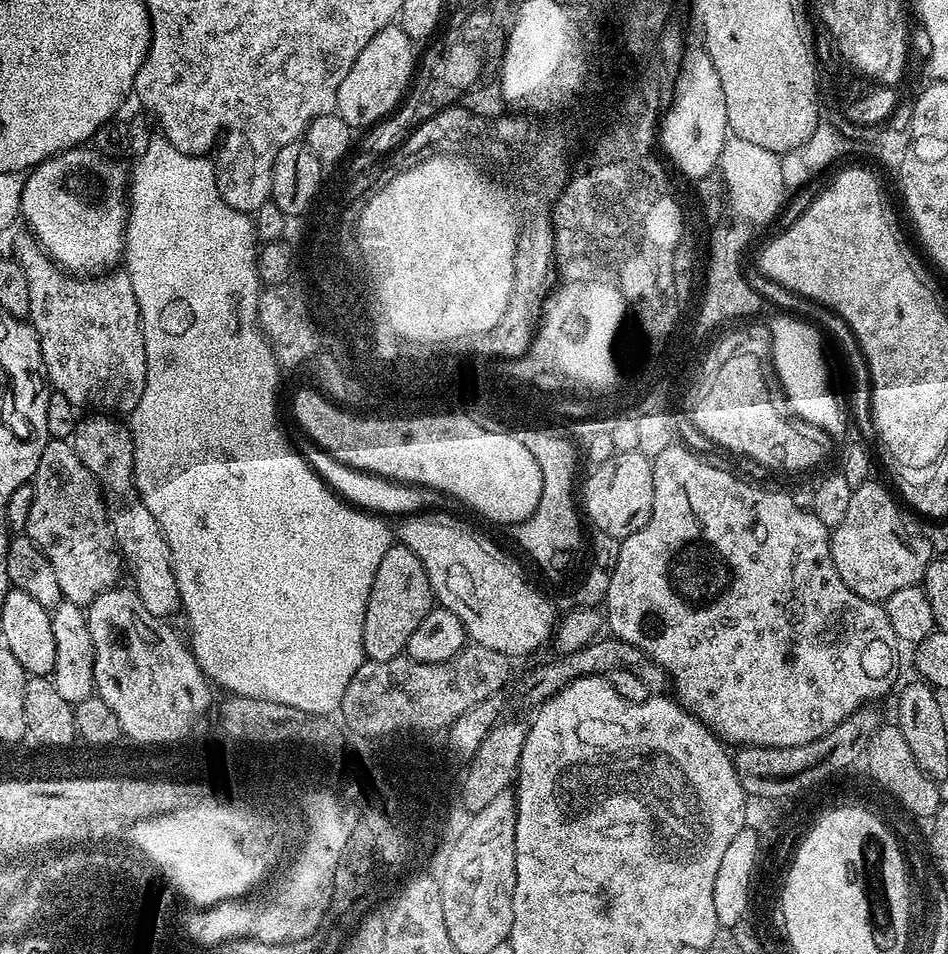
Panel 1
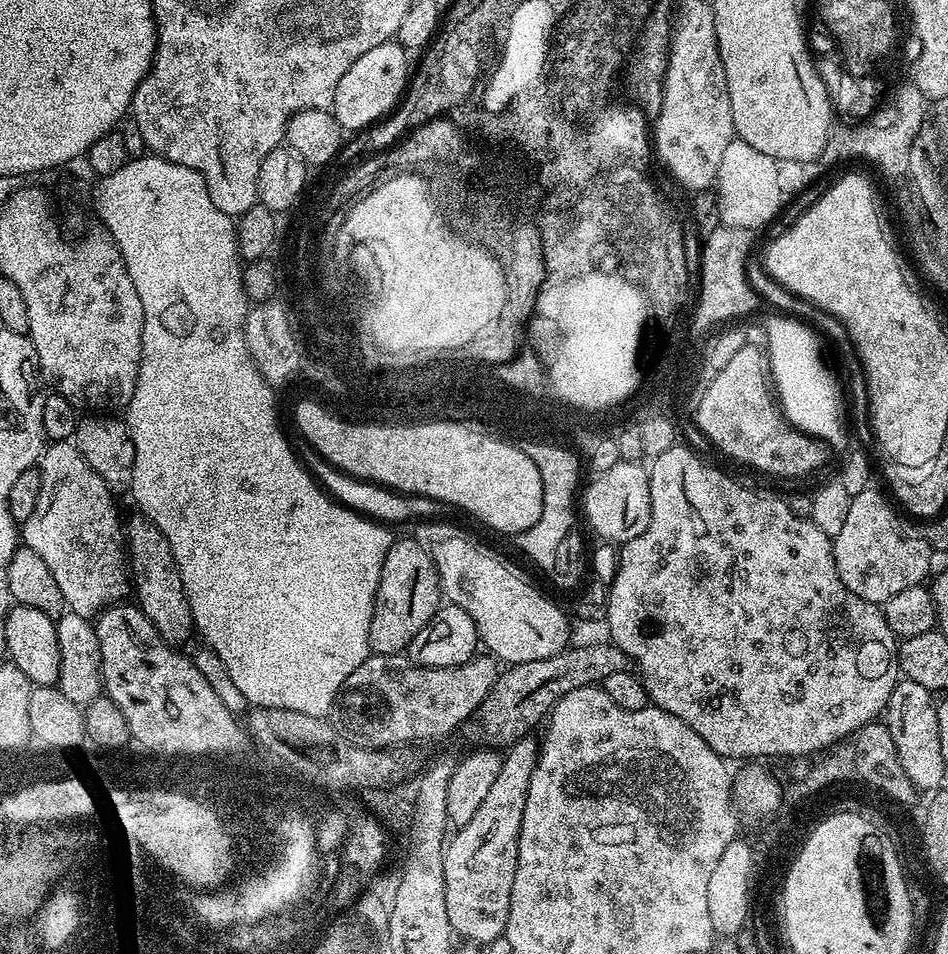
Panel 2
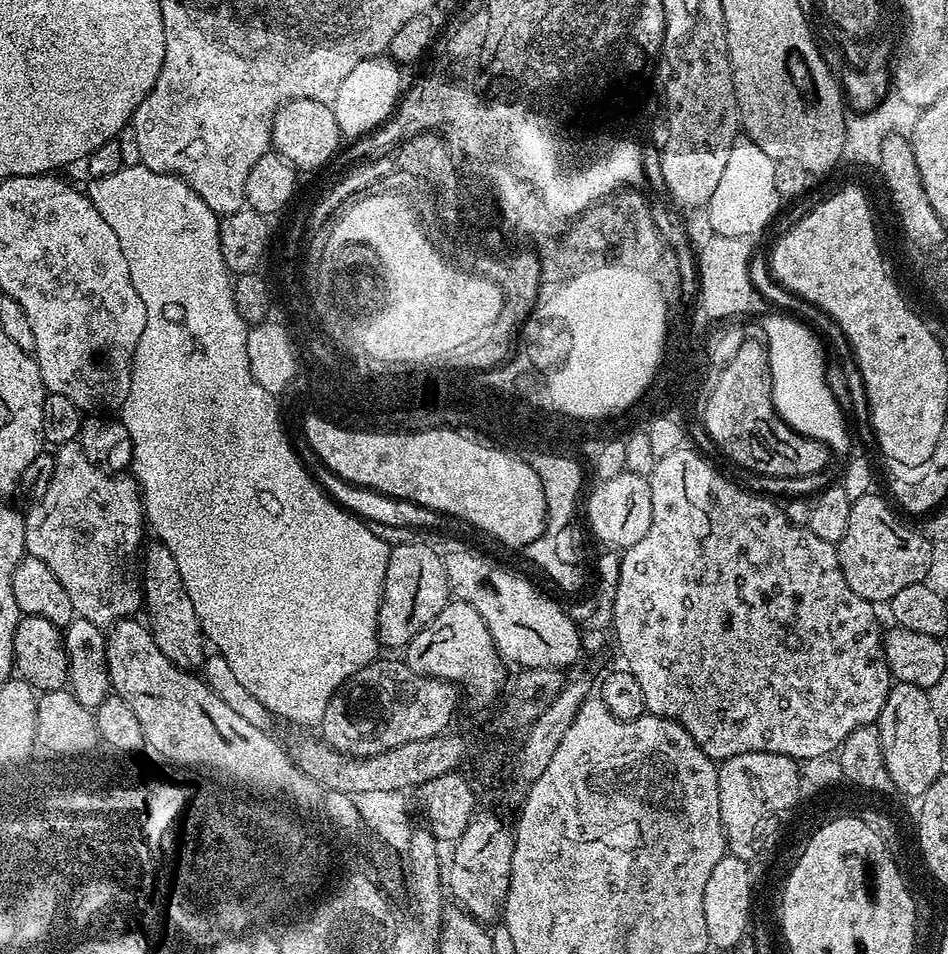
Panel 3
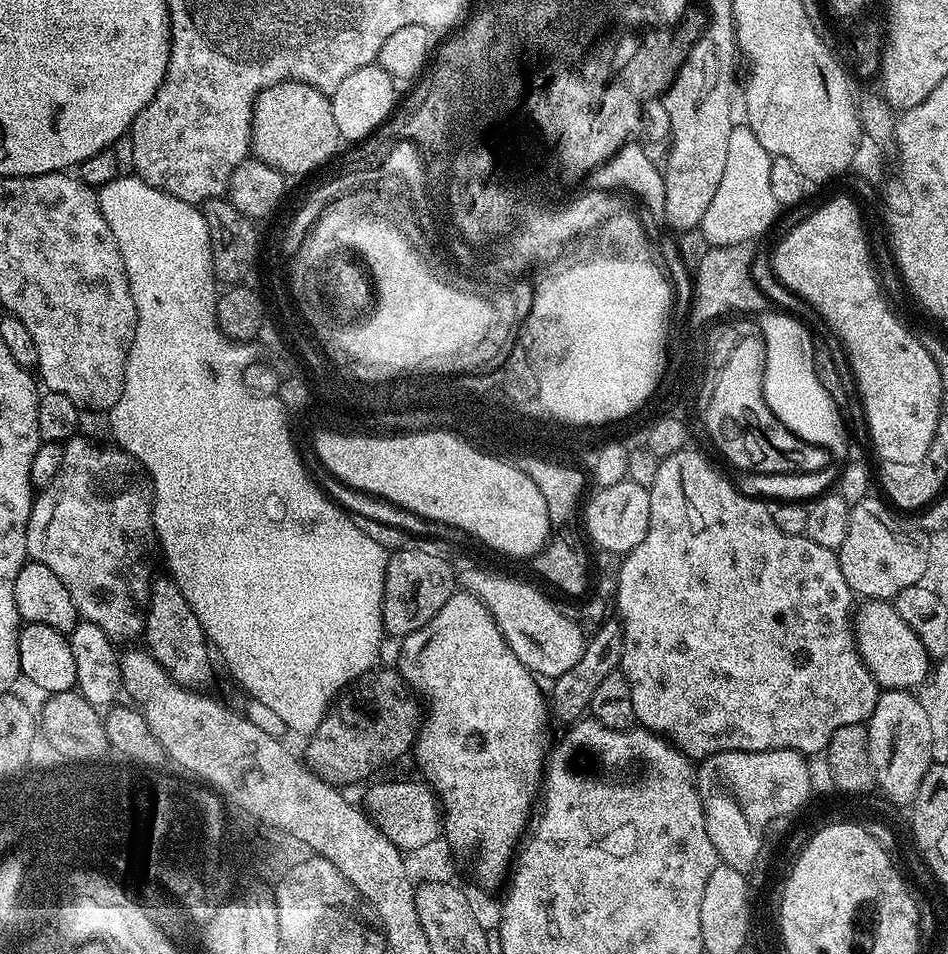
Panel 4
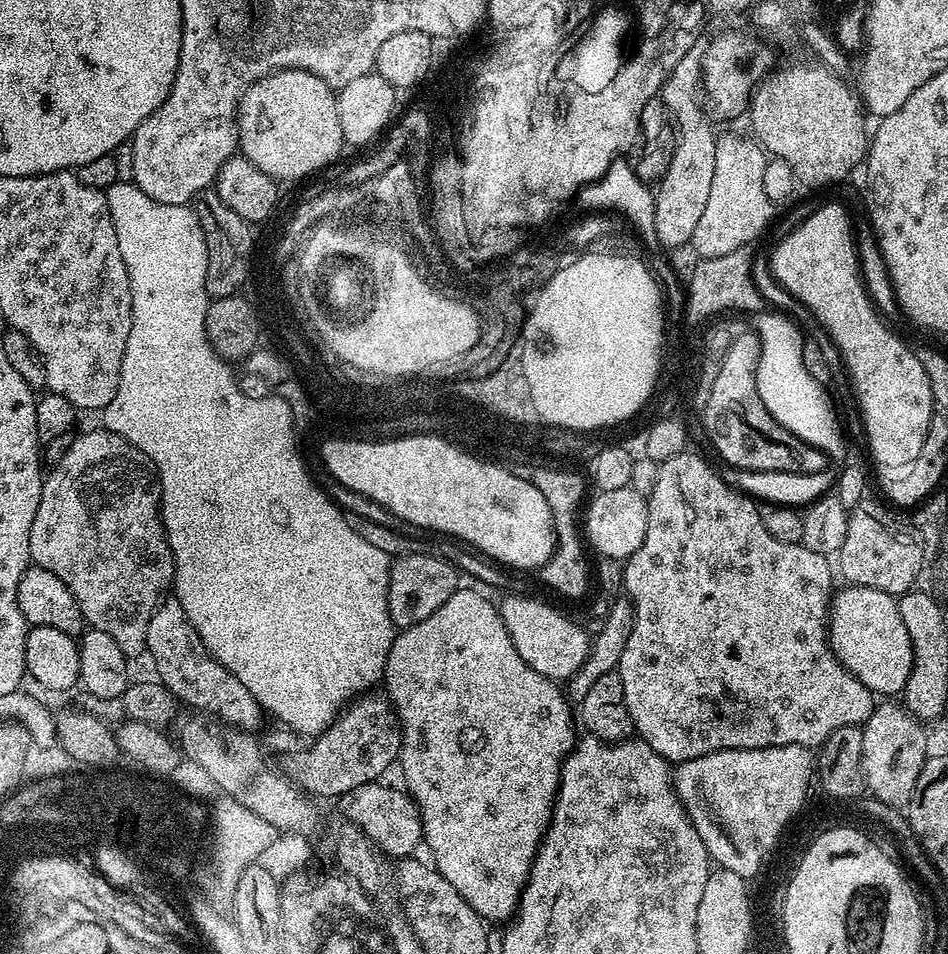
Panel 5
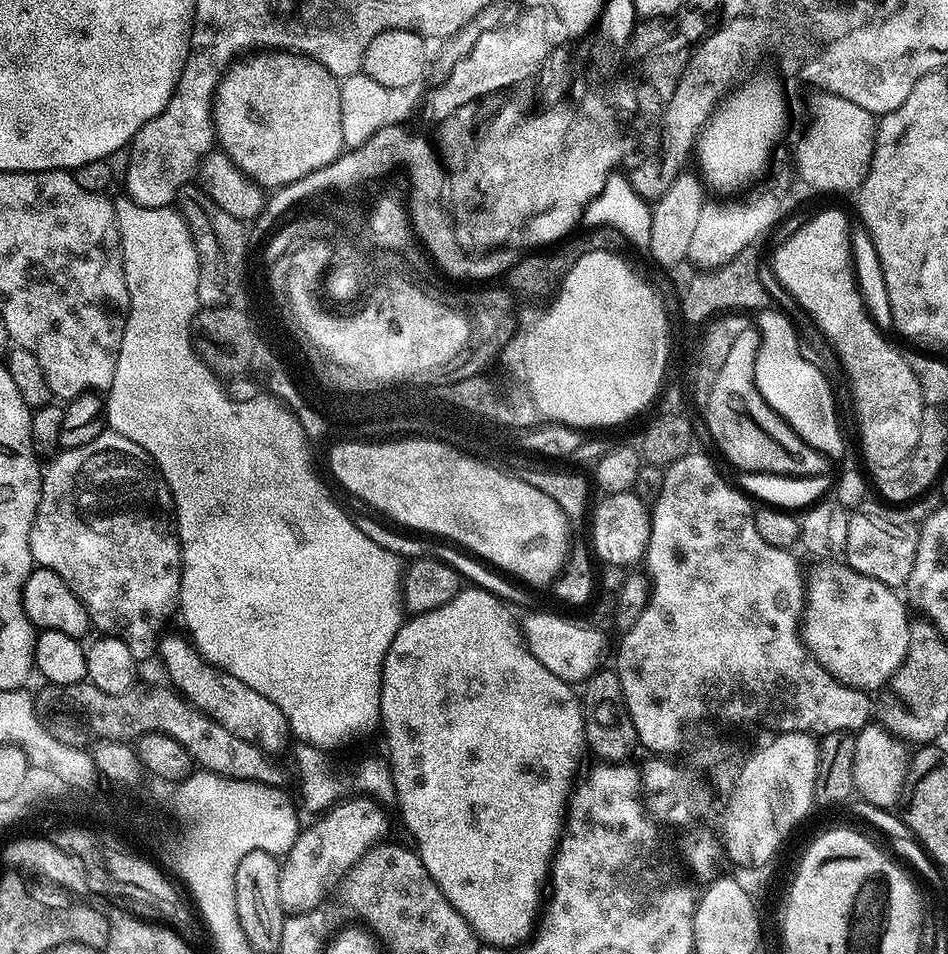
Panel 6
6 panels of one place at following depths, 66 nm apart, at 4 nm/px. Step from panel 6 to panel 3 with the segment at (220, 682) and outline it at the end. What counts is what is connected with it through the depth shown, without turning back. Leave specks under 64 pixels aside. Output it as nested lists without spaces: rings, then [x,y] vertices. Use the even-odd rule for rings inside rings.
[[[152,542],[142,552],[142,604],[146,612],[148,608],[146,627],[158,650],[162,650],[162,654],[179,668],[199,669],[204,660],[206,637],[198,622],[198,614],[194,614],[194,602],[190,602],[190,594],[186,594],[186,586],[182,586],[178,562],[174,562],[174,554],[159,542]]]

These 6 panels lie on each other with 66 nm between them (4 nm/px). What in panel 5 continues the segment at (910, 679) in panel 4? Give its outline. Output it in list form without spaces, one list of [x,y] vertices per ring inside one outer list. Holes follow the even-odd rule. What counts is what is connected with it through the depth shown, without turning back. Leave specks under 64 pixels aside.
[[[857,584],[839,589],[830,605],[828,642],[842,666],[877,697],[896,698],[903,693],[912,673],[912,643],[897,597]]]

